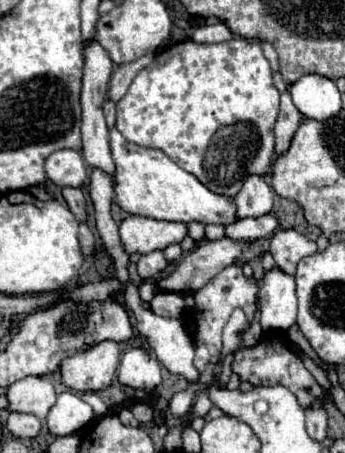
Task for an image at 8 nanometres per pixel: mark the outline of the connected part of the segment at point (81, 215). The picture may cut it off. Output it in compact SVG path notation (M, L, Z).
M64 187L62 195L64 195L70 211L78 219L78 223L84 223L86 221L86 207L84 207L84 195L82 195L82 191L80 189L72 189L72 187Z

